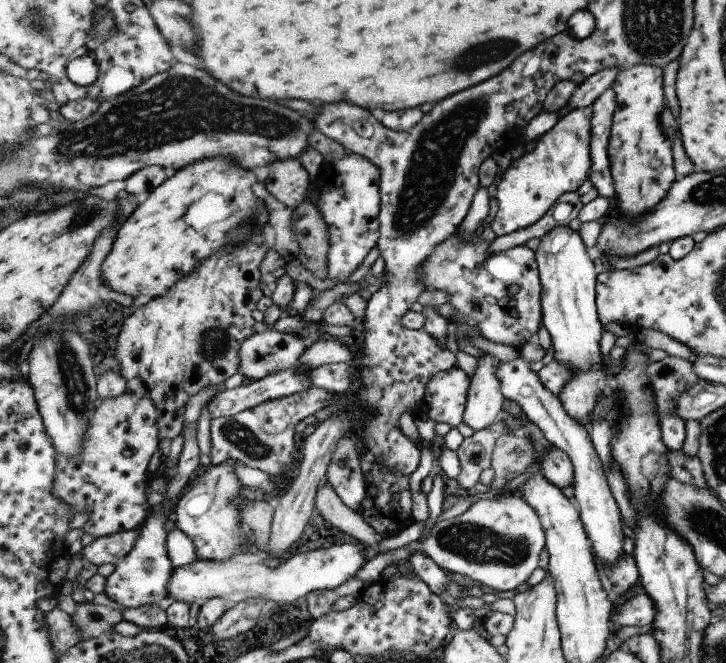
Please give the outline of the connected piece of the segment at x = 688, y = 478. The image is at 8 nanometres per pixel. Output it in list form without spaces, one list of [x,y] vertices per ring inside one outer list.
[[[670,451],[669,461],[671,477],[683,481],[683,484],[692,484],[703,490],[710,489],[703,462],[699,456],[687,456],[683,451]]]

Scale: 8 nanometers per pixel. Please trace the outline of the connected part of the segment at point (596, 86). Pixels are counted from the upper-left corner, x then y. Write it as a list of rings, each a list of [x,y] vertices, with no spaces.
[[[612,68],[590,76],[585,83],[578,86],[573,96],[571,96],[567,107],[571,108],[571,111],[578,108],[590,107],[603,92],[609,90],[615,84],[620,70],[620,68]]]

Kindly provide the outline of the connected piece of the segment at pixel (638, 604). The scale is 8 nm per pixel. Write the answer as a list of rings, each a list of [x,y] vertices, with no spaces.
[[[644,593],[627,599],[619,608],[615,608],[611,620],[619,629],[633,625],[645,628],[655,622],[655,616],[657,616],[657,606],[651,600],[651,596]]]

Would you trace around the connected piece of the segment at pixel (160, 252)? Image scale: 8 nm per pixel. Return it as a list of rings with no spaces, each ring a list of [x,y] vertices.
[[[225,156],[203,160],[176,172],[158,186],[143,204],[138,204],[118,228],[118,238],[103,262],[104,284],[131,298],[148,296],[150,300],[158,299],[215,252],[249,242],[270,222],[270,211],[265,200],[253,190],[257,182],[259,178],[255,172],[245,170],[233,158]]]

